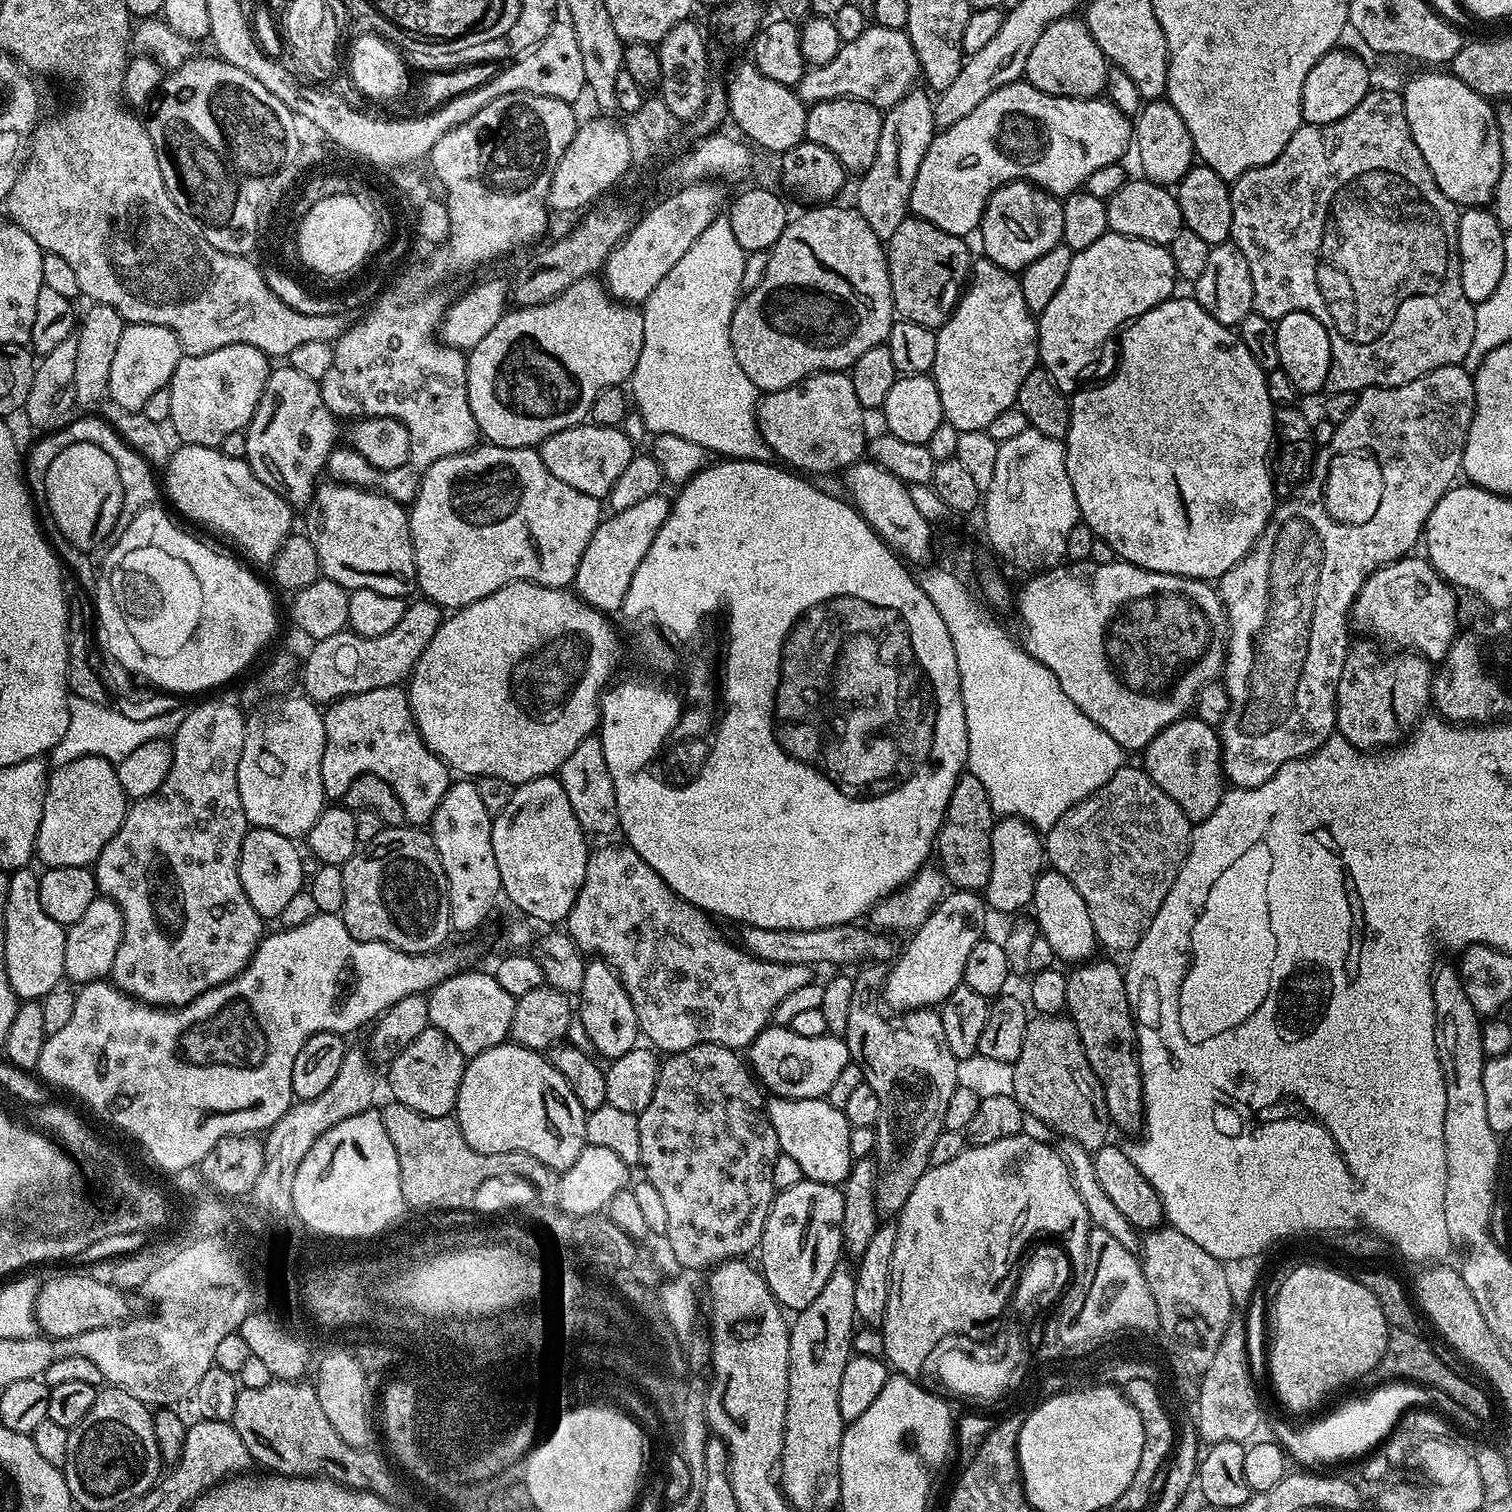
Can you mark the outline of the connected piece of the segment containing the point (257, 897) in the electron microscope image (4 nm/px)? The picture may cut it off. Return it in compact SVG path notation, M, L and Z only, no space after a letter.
M249 827L240 851L240 877L242 890L246 890L246 898L250 898L250 906L254 906L261 918L278 918L290 898L305 887L306 872L300 861L300 852L291 839L274 830Z

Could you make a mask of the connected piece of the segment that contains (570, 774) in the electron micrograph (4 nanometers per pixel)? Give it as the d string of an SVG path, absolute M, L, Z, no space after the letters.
M599 735L588 736L574 754L562 762L558 773L560 785L566 790L566 798L570 798L570 806L574 806L574 818L584 827L585 833L596 836L608 836L620 827L618 818L618 798L614 798L614 778L610 778L610 770L606 767L606 754L602 754L602 742Z

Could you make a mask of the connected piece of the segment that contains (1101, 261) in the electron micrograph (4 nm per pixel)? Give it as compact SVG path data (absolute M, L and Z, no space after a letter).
M1107 232L1094 246L1086 246L1086 250L1075 253L1070 262L1070 270L1066 270L1066 282L1058 286L1058 294L1046 305L1046 310L1038 316L1038 335L1040 337L1040 359L1045 372L1050 373L1057 384L1062 383L1062 374L1068 372L1073 376L1088 360L1088 352L1108 332L1108 328L1123 329L1125 325L1137 320L1142 314L1158 306L1163 300L1173 299L1172 292L1178 285L1176 267L1171 251L1165 245L1142 242L1138 238L1126 238L1117 232Z

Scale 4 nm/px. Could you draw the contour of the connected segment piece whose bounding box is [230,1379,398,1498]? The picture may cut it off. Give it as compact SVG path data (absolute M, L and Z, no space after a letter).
M273 1379L266 1386L241 1388L230 1422L234 1430L238 1430L238 1438L242 1438L253 1461L257 1465L265 1464L269 1473L315 1476L385 1498L397 1491L397 1481L393 1473L392 1476L388 1473L378 1453L355 1448L338 1438L318 1403L318 1394L311 1383Z

